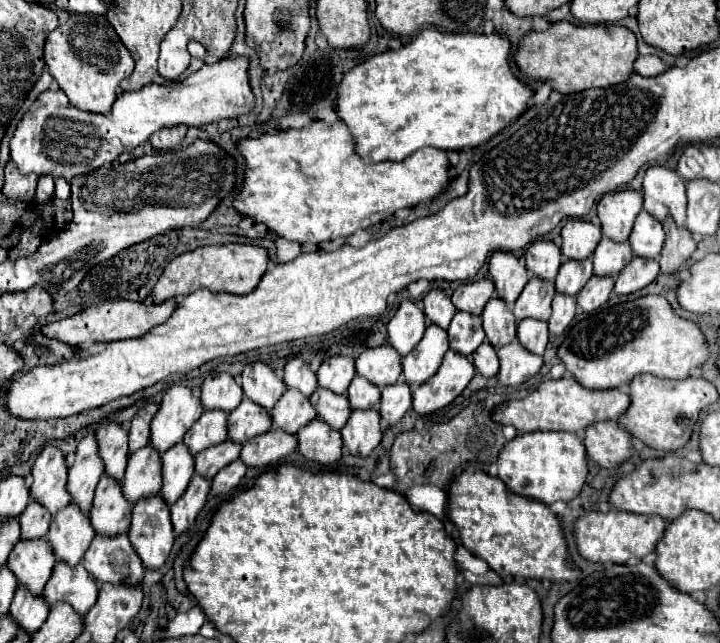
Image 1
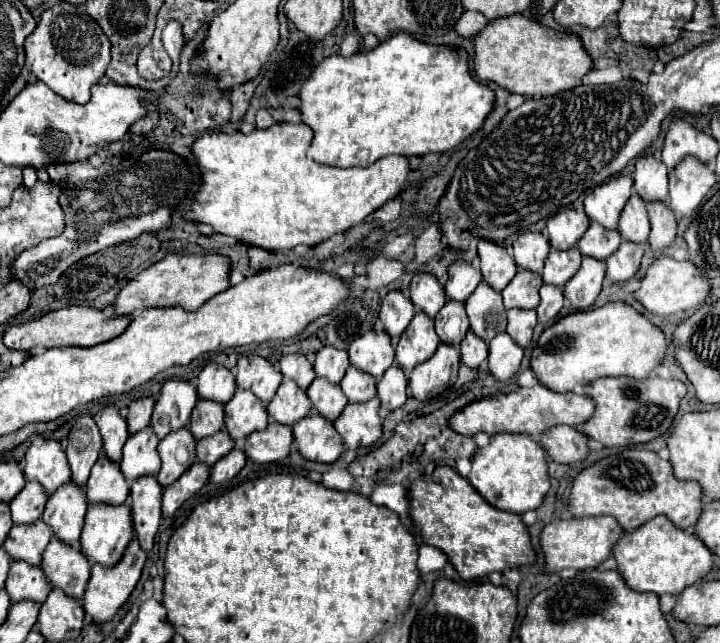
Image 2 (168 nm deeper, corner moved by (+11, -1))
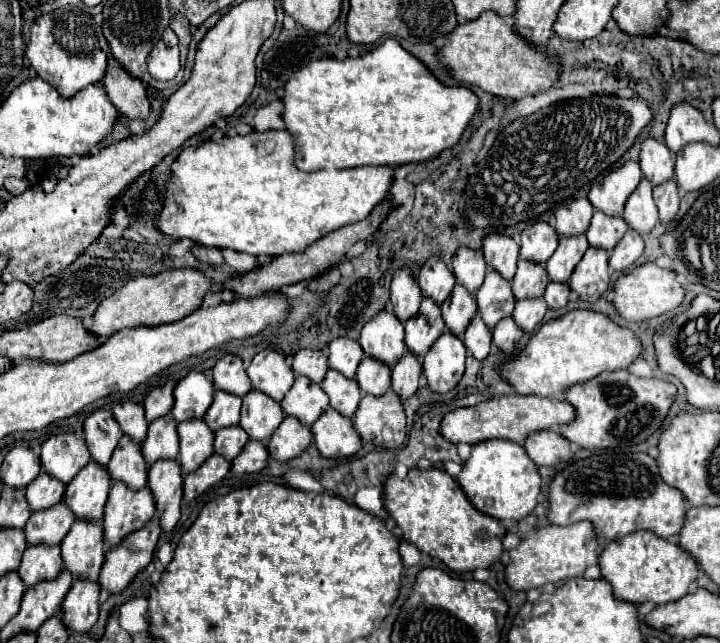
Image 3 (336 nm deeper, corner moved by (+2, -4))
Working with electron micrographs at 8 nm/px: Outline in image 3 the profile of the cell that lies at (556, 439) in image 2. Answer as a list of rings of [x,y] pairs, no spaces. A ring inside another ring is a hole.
[[[535,431],[531,433],[525,443],[523,443],[529,459],[537,465],[559,465],[559,463],[567,463],[571,459],[571,443],[561,437],[557,431]]]

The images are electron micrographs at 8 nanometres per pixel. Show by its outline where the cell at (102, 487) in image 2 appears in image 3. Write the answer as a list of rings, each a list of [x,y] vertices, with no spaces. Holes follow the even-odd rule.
[[[123,435],[113,457],[107,465],[111,479],[125,481],[129,489],[141,489],[147,485],[147,469],[145,459],[141,457],[141,443],[133,441],[129,435]]]

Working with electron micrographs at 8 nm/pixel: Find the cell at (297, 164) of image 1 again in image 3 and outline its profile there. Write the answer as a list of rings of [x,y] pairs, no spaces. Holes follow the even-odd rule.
[[[251,131],[247,135],[235,135],[235,137],[223,137],[219,141],[205,141],[199,147],[185,147],[181,151],[181,155],[175,159],[175,163],[171,165],[171,179],[165,183],[165,191],[163,191],[163,207],[161,211],[157,211],[155,219],[153,219],[153,227],[157,227],[163,235],[173,237],[173,239],[191,239],[195,243],[201,243],[205,247],[217,247],[217,249],[233,249],[233,251],[241,251],[241,253],[249,253],[255,257],[277,257],[283,253],[299,253],[303,249],[307,249],[313,241],[325,237],[327,233],[343,227],[343,225],[351,225],[357,221],[363,221],[365,217],[369,217],[369,213],[373,211],[375,205],[379,205],[391,189],[391,181],[393,181],[393,169],[391,167],[355,167],[355,169],[341,169],[341,171],[315,171],[315,173],[305,173],[299,171],[293,165],[293,137],[287,131]]]

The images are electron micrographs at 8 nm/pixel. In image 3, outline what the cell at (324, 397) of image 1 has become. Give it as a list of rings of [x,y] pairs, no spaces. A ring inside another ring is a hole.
[[[329,369],[321,387],[331,399],[331,407],[337,409],[345,417],[353,417],[359,401],[361,401],[361,389],[355,379],[347,379],[345,375]]]

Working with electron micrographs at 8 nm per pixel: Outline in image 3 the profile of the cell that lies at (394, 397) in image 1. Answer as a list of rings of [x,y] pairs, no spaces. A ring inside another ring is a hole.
[[[407,351],[405,357],[401,357],[401,361],[397,361],[397,365],[393,365],[391,369],[393,379],[391,389],[401,399],[409,399],[419,387],[419,375],[421,375],[421,357],[413,357],[413,353]]]

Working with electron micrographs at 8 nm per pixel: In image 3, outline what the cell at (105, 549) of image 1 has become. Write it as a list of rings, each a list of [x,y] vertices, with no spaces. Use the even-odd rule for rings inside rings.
[[[113,481],[103,515],[107,547],[115,547],[125,535],[141,529],[149,519],[153,519],[153,513],[153,495],[147,487],[129,491],[123,481]]]

